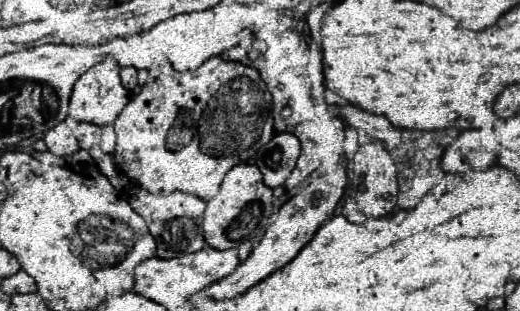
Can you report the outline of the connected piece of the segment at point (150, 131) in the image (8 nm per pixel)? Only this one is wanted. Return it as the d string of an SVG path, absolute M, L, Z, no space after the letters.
M211 57L199 69L183 73L175 71L171 65L161 65L149 71L149 79L141 87L141 93L131 97L113 127L117 131L115 159L121 171L131 181L143 185L153 195L169 195L173 191L183 191L207 201L217 195L223 177L231 167L247 163L259 151L259 147L273 137L271 93L267 91L263 79L253 67L245 67L235 61L223 61L221 57Z

